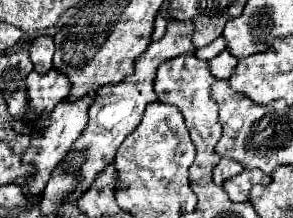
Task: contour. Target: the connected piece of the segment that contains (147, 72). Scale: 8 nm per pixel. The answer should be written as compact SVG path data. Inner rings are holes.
M169 20L167 32L163 34L163 38L157 42L151 42L149 48L135 60L133 76L125 76L119 84L107 84L107 86L101 86L97 90L95 102L89 108L89 124L87 124L85 132L81 134L81 138L77 138L73 144L73 148L85 148L87 150L87 162L85 162L85 168L81 168L81 184L77 186L77 192L73 192L73 196L69 196L69 202L75 202L89 188L89 184L95 180L95 176L105 168L105 164L109 164L115 158L119 144L137 128L145 106L149 102L159 100L157 92L153 88L157 66L163 64L165 60L175 58L175 56L195 52L195 46L191 42L193 30L195 30L193 22Z

